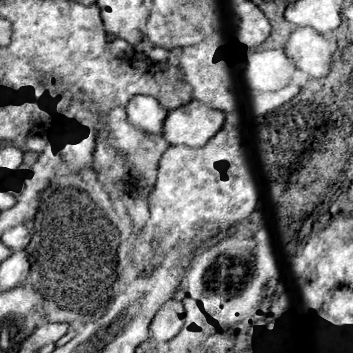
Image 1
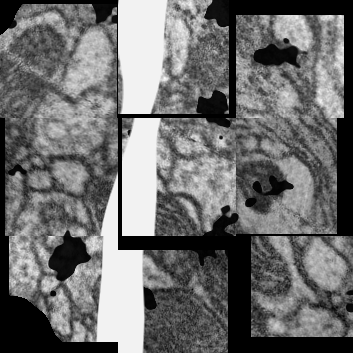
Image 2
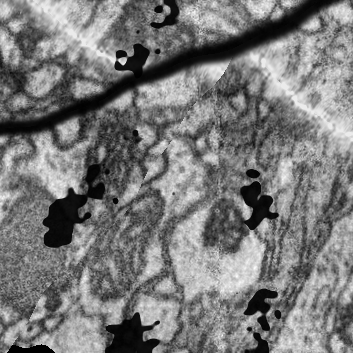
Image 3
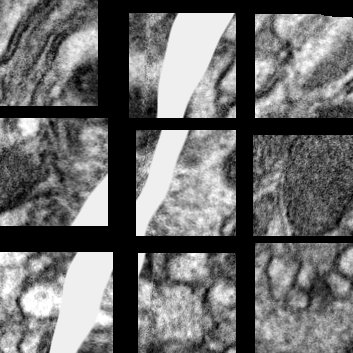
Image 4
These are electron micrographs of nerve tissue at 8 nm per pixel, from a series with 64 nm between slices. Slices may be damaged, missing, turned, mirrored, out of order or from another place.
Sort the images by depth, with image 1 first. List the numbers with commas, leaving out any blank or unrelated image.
1, 4, 2, 3

